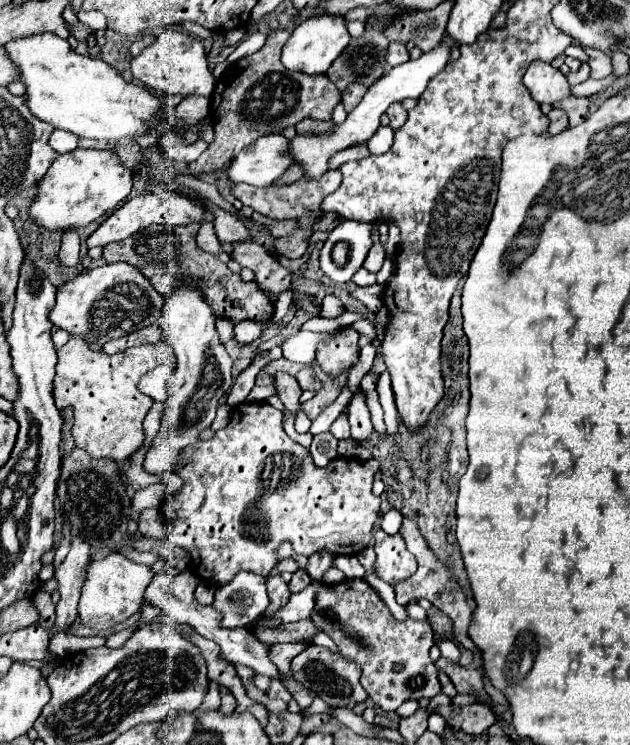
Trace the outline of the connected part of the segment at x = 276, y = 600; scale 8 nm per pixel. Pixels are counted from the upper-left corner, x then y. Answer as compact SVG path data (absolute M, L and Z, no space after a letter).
M267 576L267 596L269 596L269 608L265 610L265 614L275 614L275 610L287 604L291 594L281 576Z

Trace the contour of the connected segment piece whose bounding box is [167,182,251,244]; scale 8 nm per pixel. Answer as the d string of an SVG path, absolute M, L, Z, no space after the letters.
M171 182L167 184L167 190L173 192L173 194L183 194L183 196L189 196L193 200L197 200L203 208L207 208L207 212L213 216L213 228L215 228L215 236L219 238L219 242L241 242L241 240L247 240L251 238L249 236L249 230L245 228L245 224L231 212L225 212L223 208L211 204L207 198L203 198L197 190L191 190L183 184L177 184L177 182Z

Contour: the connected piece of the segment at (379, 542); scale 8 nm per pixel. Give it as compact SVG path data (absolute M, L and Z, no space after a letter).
M379 528L375 532L375 554L375 574L389 584L405 580L417 570L417 560L407 550L401 534L389 536Z

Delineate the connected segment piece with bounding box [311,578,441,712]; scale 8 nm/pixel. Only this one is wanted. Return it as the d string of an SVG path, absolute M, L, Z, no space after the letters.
M363 578L321 584L315 594L311 622L331 636L343 656L361 666L361 686L381 710L395 712L405 700L419 700L423 696L433 698L441 692L437 668L429 658L429 648L433 646L429 622L411 618L397 620Z

